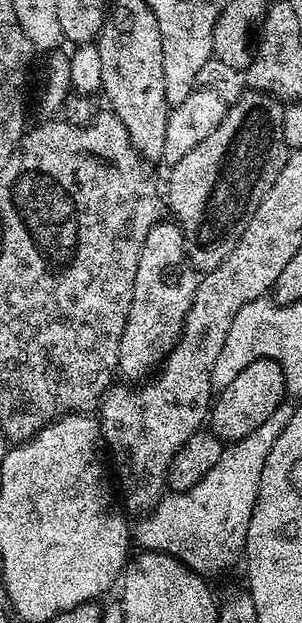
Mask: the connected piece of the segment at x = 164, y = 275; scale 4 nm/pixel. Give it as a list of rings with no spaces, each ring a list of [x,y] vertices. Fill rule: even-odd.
[[[173,220],[158,222],[151,232],[147,232],[147,240],[143,240],[139,264],[135,268],[131,308],[119,340],[117,368],[120,377],[130,378],[125,380],[133,384],[140,383],[148,379],[169,357],[173,346],[181,338],[181,330],[185,327],[187,314],[195,300],[198,281],[199,274],[189,261],[189,253],[185,251],[185,237],[180,226]]]

